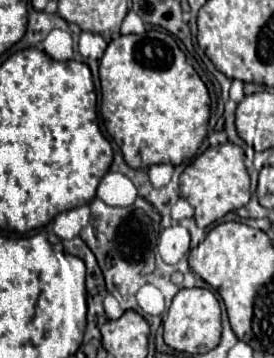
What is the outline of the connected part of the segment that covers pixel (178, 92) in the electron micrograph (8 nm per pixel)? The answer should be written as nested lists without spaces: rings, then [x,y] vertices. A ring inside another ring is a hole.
[[[147,31],[143,35],[119,35],[111,39],[99,61],[101,77],[101,117],[107,133],[121,147],[125,163],[133,169],[145,169],[155,163],[181,165],[191,161],[205,135],[209,121],[209,93],[197,71],[187,63],[177,41],[169,33]]]

